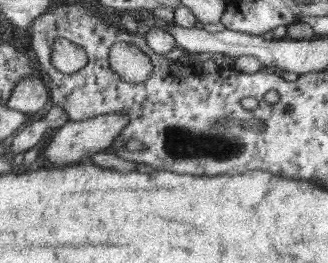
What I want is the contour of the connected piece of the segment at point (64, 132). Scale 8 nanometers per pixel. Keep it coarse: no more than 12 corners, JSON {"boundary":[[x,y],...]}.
{"boundary":[[121,113],[67,121],[45,158],[82,164],[112,147],[128,122]]}

